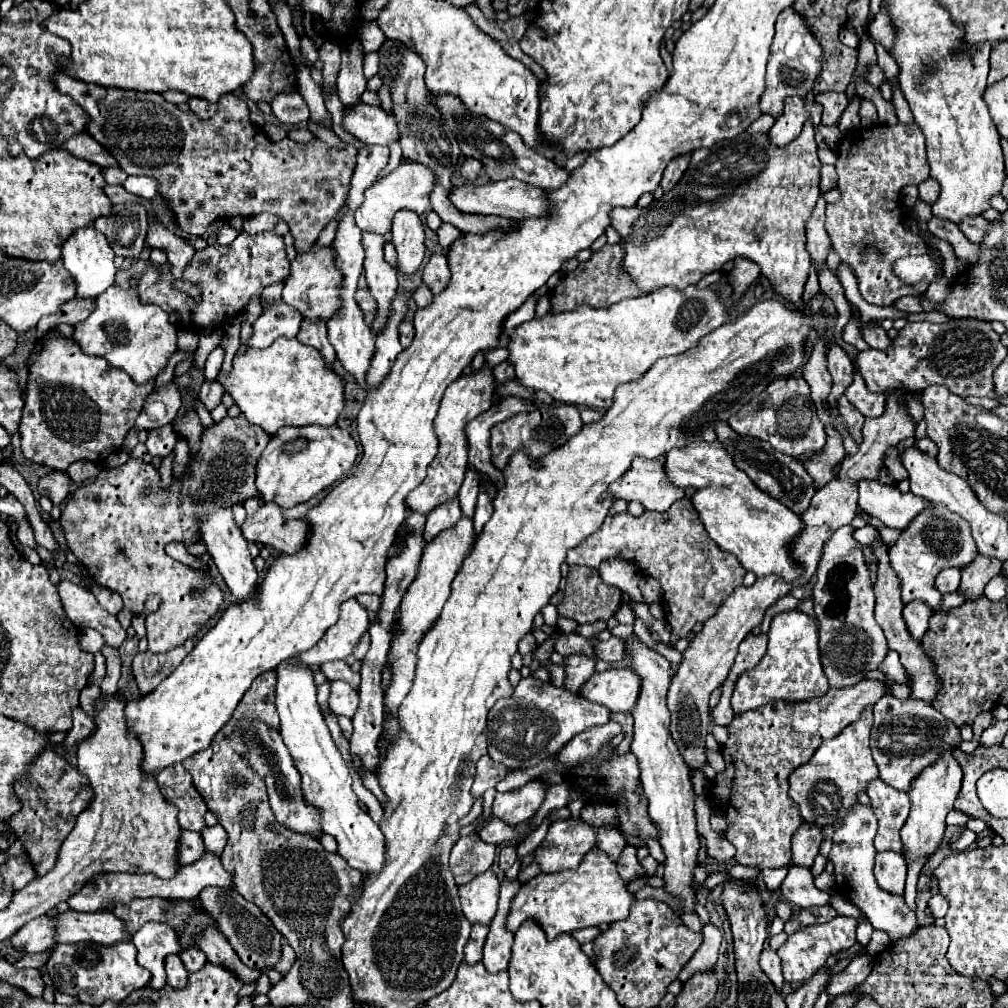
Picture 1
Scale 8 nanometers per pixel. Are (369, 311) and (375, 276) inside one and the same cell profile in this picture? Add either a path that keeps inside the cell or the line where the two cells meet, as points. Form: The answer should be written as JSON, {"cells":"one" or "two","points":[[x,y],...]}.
{"cells":"two","points":[[363,275],[365,276],[369,288],[369,293],[376,299],[377,302],[377,316],[376,319],[373,319],[373,326],[371,327]]}

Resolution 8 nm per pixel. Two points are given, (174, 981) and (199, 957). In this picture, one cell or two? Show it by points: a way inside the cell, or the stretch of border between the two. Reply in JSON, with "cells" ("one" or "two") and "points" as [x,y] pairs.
{"cells":"two","points":[[179,954],[181,961],[184,962],[184,966],[186,966],[189,973]]}

